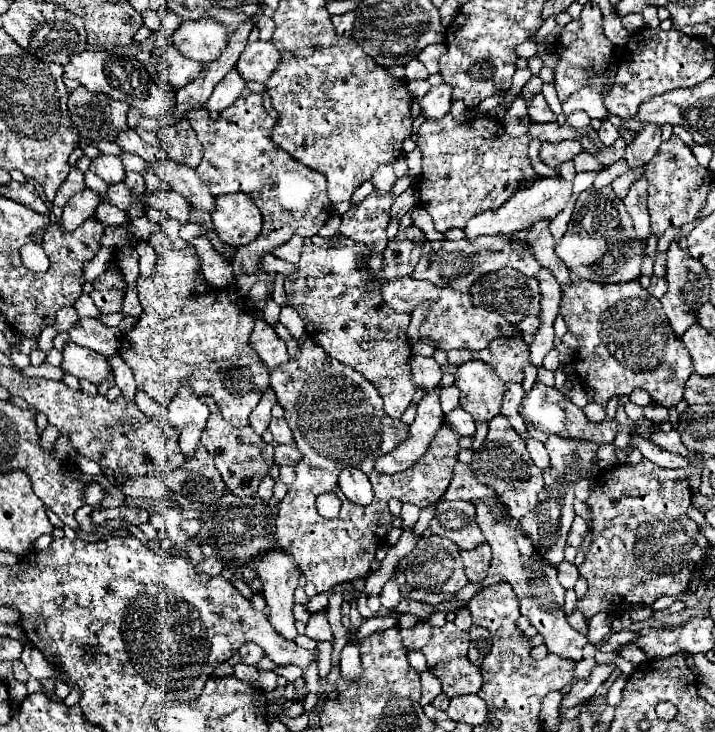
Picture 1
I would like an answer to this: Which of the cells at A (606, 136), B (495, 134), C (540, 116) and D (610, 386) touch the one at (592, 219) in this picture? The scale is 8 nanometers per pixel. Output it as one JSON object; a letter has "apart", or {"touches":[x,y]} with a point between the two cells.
{"A":"apart","B":"apart","C":"apart","D":{"touches":[608,282]}}

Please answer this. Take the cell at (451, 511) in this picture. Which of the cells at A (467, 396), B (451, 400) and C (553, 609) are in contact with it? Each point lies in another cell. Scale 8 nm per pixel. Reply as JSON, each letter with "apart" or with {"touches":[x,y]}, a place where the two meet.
{"A":"apart","B":"apart","C":{"touches":[477,522]}}

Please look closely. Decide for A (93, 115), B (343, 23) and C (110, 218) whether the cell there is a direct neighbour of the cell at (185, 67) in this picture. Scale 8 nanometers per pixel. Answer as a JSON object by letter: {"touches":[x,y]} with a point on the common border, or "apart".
{"A":"apart","B":"apart","C":"apart"}

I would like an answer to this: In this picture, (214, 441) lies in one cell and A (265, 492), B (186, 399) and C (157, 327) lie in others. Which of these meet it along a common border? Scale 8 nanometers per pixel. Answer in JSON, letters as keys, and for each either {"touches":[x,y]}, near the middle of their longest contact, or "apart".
{"A":{"touches":[260,483]},"B":{"touches":[207,418]},"C":{"touches":[221,412]}}

